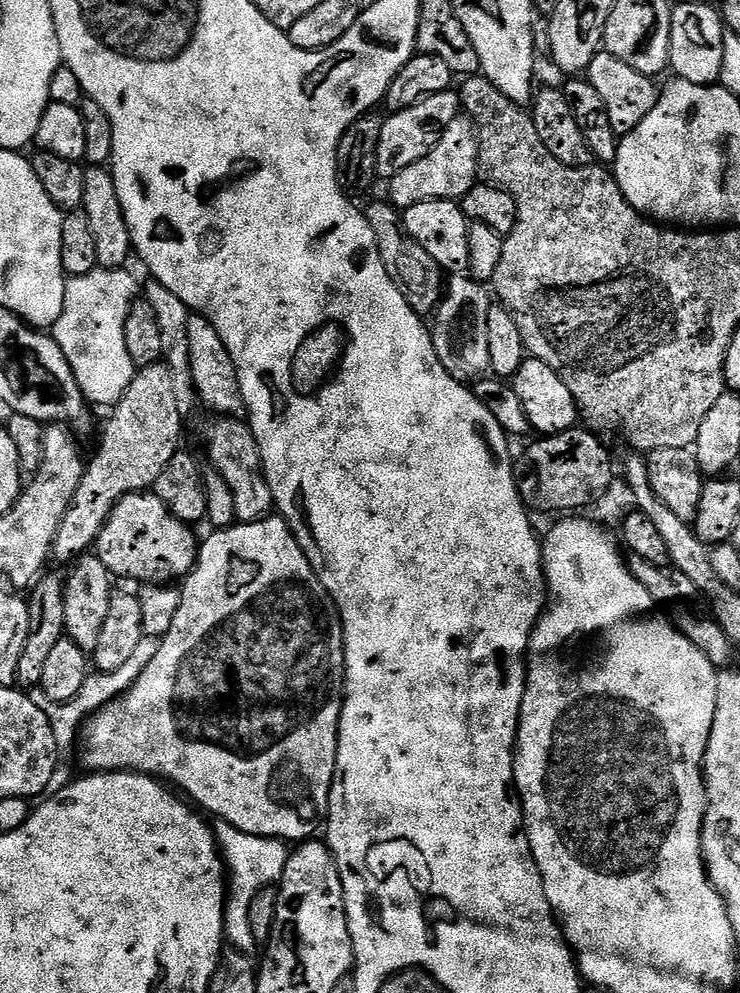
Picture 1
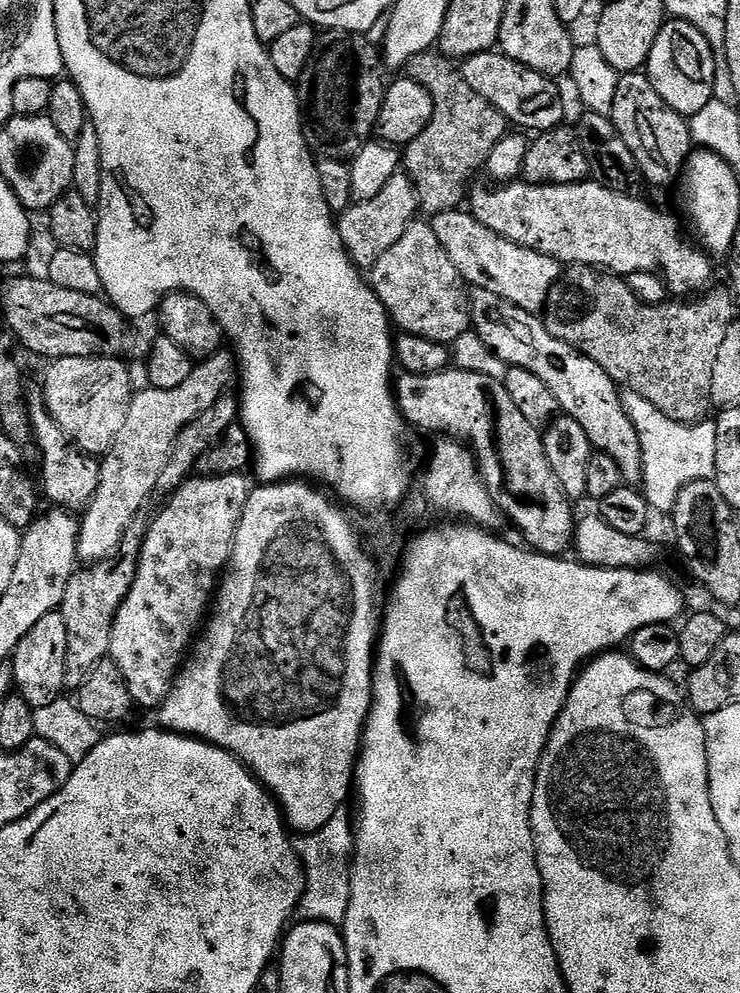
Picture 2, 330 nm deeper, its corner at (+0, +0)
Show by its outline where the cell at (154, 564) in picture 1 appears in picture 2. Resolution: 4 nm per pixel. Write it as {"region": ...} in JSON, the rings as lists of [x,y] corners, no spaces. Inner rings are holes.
{"region":[[[29,387],[26,392],[26,407],[30,436],[36,440],[36,448],[40,451],[40,480],[42,492],[48,495],[49,505],[73,514],[83,513],[88,507],[90,498],[94,498],[94,490],[98,490],[100,477],[100,460],[95,455],[81,452],[68,435],[52,420],[47,406],[44,405],[44,393],[39,387]]]}

